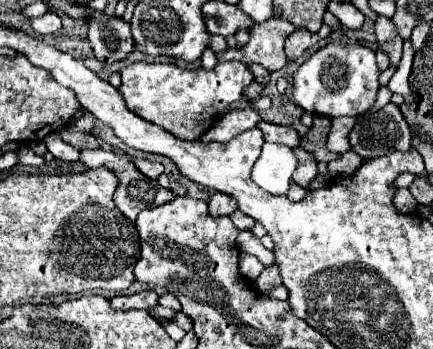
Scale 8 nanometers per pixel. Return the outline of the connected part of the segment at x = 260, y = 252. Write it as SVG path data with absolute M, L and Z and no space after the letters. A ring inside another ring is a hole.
M240 232L238 234L238 248L244 254L256 256L262 264L274 264L274 254L262 246L262 242L252 232Z

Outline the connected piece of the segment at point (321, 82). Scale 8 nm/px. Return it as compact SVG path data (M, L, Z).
M328 44L314 52L294 74L294 102L312 114L334 116L358 116L366 112L378 94L378 66L370 48L352 44Z

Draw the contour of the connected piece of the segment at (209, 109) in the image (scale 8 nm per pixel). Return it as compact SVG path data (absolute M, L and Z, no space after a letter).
M222 62L214 70L186 70L174 64L130 64L122 70L120 94L134 114L162 126L180 140L200 140L200 136L220 118L222 110L238 100L244 100L242 92L250 86L254 74L242 62Z

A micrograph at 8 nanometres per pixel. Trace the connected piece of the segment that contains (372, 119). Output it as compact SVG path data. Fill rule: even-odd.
M386 104L380 112L362 118L352 134L350 146L364 160L411 148L410 126L396 104Z

